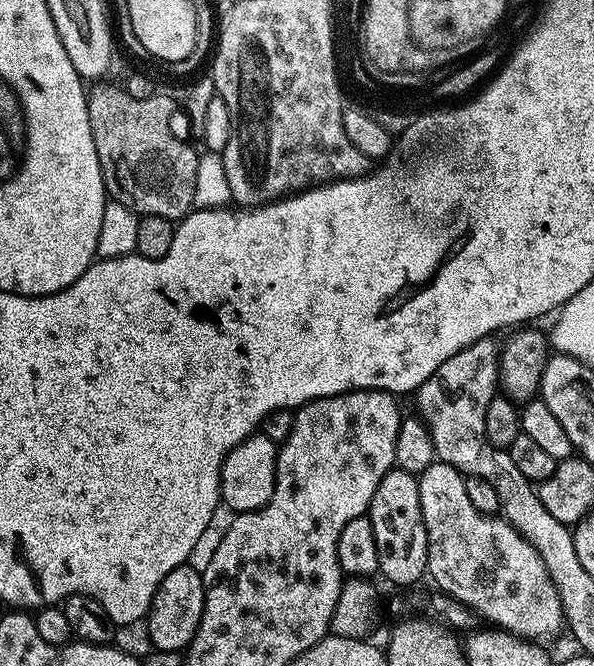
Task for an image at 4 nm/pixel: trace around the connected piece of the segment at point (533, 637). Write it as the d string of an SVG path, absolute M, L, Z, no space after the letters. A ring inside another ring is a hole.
M434 463L431 464L425 472L419 473L420 481L420 501L422 502L422 518L426 526L426 534L428 535L428 570L427 575L432 576L432 580L437 589L445 592L448 596L453 596L458 602L462 602L467 608L472 609L481 621L489 620L489 625L495 626L497 629L505 632L511 632L513 636L519 636L531 642L548 642L551 636L556 636L565 627L564 611L562 610L562 602L558 598L558 590L554 586L554 582L550 578L550 574L546 570L546 562L542 560L538 554L538 550L534 548L525 538L525 536L515 528L507 520L496 514L480 512L478 506L474 506L474 502L470 502L470 494L466 494L466 486L464 485L465 477L457 468L452 468L448 464Z

